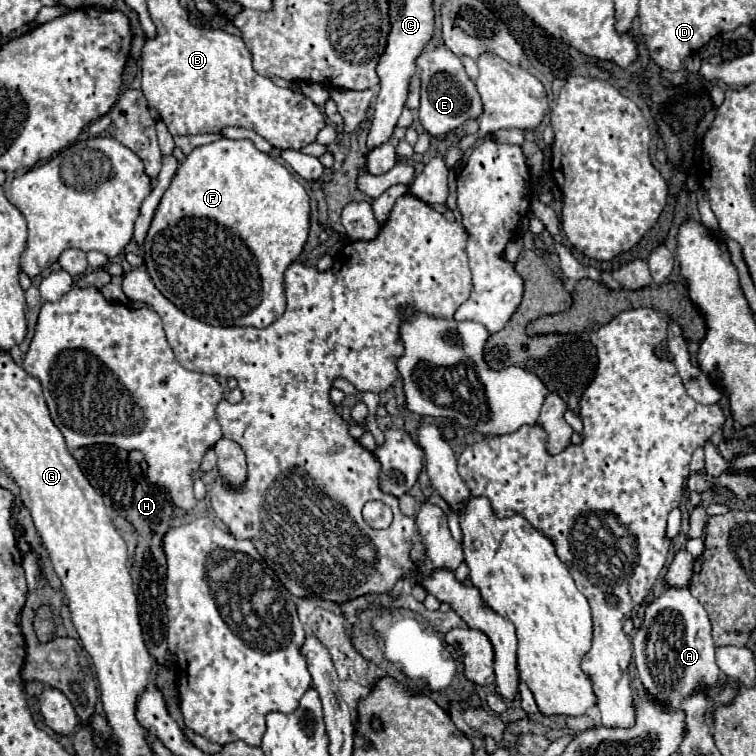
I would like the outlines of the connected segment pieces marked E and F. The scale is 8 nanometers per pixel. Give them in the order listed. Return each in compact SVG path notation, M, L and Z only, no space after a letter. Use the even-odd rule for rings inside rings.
M438 46L434 50L424 50L418 56L418 68L422 68L422 100L420 100L420 124L424 130L436 138L444 140L448 132L454 132L470 118L480 118L482 100L476 92L476 84L464 72L462 60L448 50L446 46Z
M222 138L218 142L206 144L206 146L198 146L194 148L186 160L178 166L176 176L172 178L168 190L164 192L160 206L154 214L152 226L146 234L146 242L144 242L144 266L146 272L150 274L152 282L156 284L156 288L174 304L178 306L184 314L212 324L212 326L254 326L254 328L266 328L270 326L278 316L284 314L286 310L286 298L284 298L284 272L286 268L302 254L302 248L306 244L310 232L310 198L304 190L304 186L288 172L288 168L284 168L282 164L278 164L274 158L270 158L268 154L260 152L252 140L228 140Z

